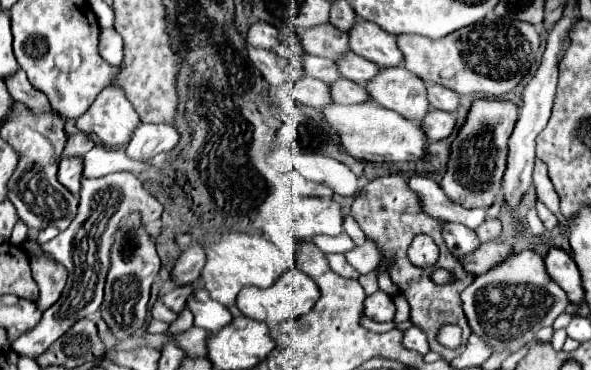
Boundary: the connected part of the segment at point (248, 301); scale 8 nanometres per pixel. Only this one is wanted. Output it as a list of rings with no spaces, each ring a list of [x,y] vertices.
[[[291,268],[287,270],[273,286],[269,288],[257,288],[257,286],[247,286],[247,288],[241,288],[241,292],[237,294],[237,300],[235,300],[235,306],[247,316],[247,318],[253,318],[253,320],[259,320],[259,322],[265,322],[267,326],[277,326],[285,320],[291,320],[295,316],[303,316],[307,310],[313,308],[315,304],[315,298],[319,298],[319,288],[317,284],[301,270],[297,268]]]

